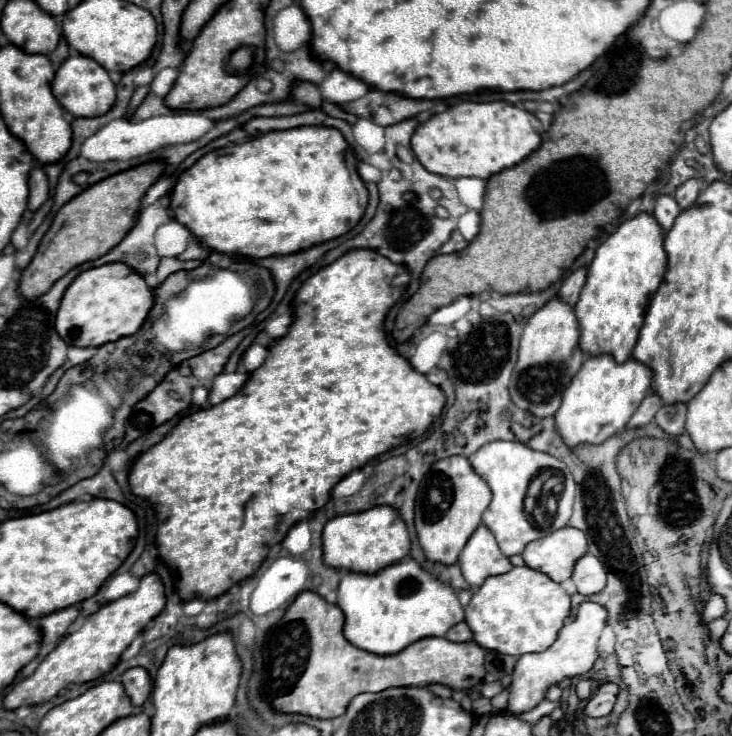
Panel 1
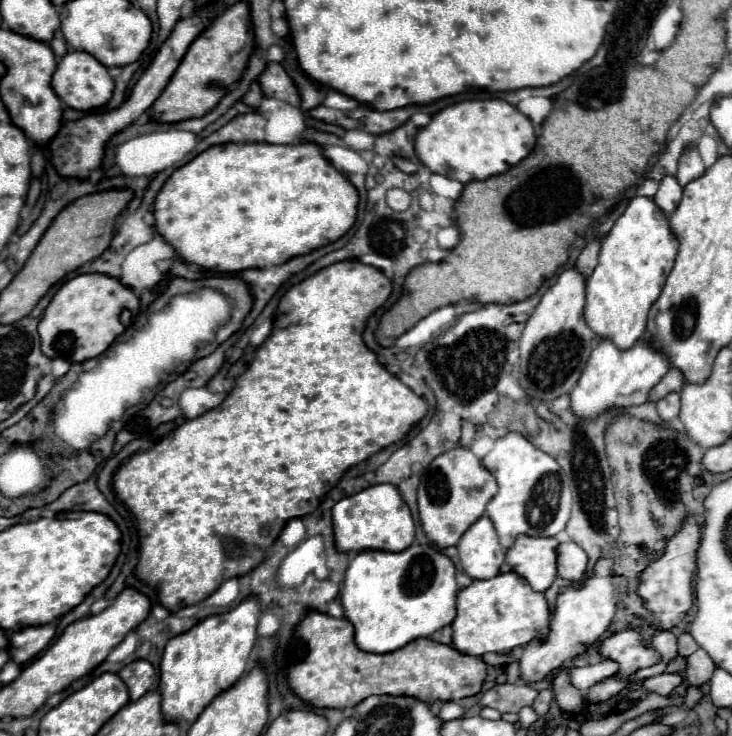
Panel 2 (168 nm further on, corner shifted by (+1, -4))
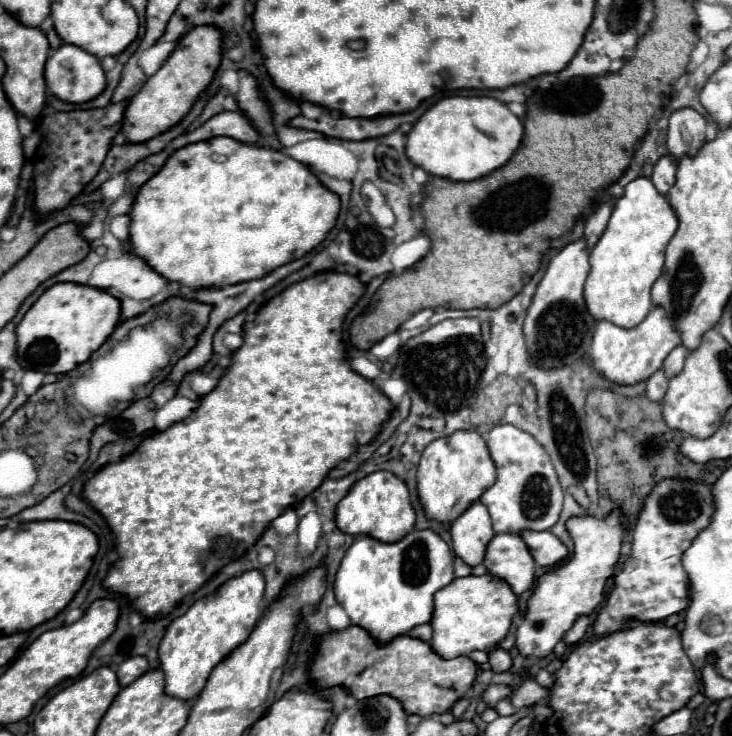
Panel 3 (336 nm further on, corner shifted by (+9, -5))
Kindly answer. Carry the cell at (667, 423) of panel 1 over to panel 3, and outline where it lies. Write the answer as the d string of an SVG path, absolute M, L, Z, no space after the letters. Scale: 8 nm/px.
M656 370L648 380L646 380L646 396L654 402L660 402L664 398L664 392L668 388L668 378L664 374L664 370Z

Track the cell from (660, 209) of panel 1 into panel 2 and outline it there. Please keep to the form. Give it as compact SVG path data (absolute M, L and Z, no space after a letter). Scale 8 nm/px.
M664 177L662 183L660 183L660 189L658 193L654 195L654 203L666 213L666 215L672 215L678 207L682 199L682 187L678 185L678 181L674 177Z

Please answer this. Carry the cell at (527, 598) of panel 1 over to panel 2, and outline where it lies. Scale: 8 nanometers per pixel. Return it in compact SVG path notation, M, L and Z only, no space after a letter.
M514 571L500 573L494 579L486 579L486 581L472 581L470 587L466 587L458 593L456 611L458 611L458 615L452 621L452 631L454 631L452 633L452 645L466 655L478 655L480 657L488 651L510 653L512 649L524 647L530 641L544 641L548 637L548 631L550 631L550 607L548 607L544 593L534 591L528 585L528 581Z

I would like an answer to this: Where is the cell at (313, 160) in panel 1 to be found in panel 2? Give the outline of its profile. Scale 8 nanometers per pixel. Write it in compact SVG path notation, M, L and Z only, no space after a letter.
M226 143L210 147L170 175L156 197L154 217L156 231L176 247L184 261L204 269L238 273L250 267L280 265L340 239L356 221L358 199L356 187L336 171L318 143Z

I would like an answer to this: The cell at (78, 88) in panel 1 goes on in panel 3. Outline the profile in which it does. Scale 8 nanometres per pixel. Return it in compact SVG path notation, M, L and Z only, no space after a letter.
M62 44L58 50L52 52L52 56L46 62L44 78L46 78L46 86L54 96L72 104L88 102L106 88L106 76L100 66L100 60L74 44Z

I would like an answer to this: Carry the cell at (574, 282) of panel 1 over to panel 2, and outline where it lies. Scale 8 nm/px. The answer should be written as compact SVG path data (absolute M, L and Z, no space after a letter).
M592 241L592 243L588 243L588 245L582 249L582 253L580 253L578 261L576 261L578 271L580 271L586 279L592 275L594 267L596 267L596 263L598 263L598 251L600 251L600 241Z

